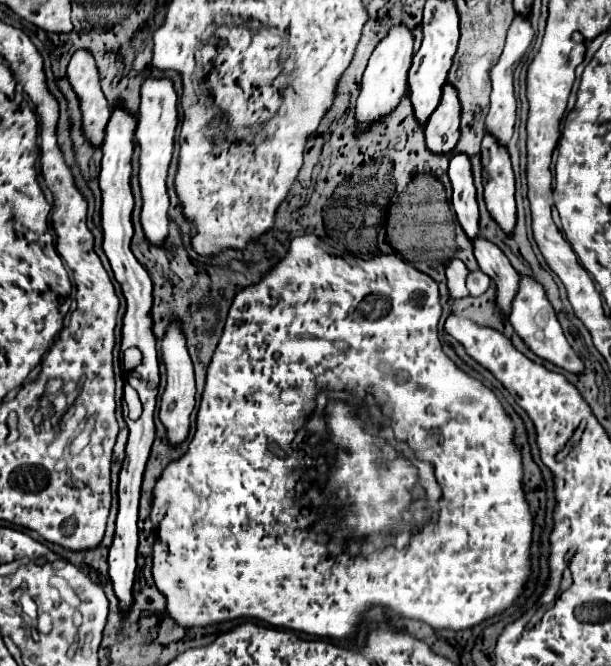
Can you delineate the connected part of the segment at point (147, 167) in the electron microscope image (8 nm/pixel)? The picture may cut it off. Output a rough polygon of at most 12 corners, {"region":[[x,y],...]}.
{"region":[[146,77],[138,131],[142,227],[168,237],[166,177],[180,125],[170,79]]}

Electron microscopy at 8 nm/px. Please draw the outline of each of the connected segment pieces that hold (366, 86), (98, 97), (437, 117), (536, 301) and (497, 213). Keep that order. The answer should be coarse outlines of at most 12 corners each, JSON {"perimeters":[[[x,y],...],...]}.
{"perimeters":[[[392,25],[370,55],[356,103],[360,129],[406,91],[414,33]],[[78,49],[66,77],[82,103],[84,133],[100,145],[110,107],[94,55]],[[446,83],[424,127],[430,151],[446,153],[460,137],[456,87]],[[520,277],[510,323],[542,359],[582,373],[544,287]],[[492,133],[482,139],[490,215],[506,233],[516,223],[512,161]]]}

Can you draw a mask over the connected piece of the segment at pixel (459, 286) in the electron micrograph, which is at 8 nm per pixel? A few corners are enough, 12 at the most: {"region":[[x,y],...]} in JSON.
{"region":[[460,259],[446,267],[454,299],[466,297],[468,267]]}

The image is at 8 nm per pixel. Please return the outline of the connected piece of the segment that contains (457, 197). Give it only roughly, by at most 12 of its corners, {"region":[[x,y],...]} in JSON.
{"region":[[470,157],[450,159],[452,207],[470,239],[478,235],[478,201]]}

